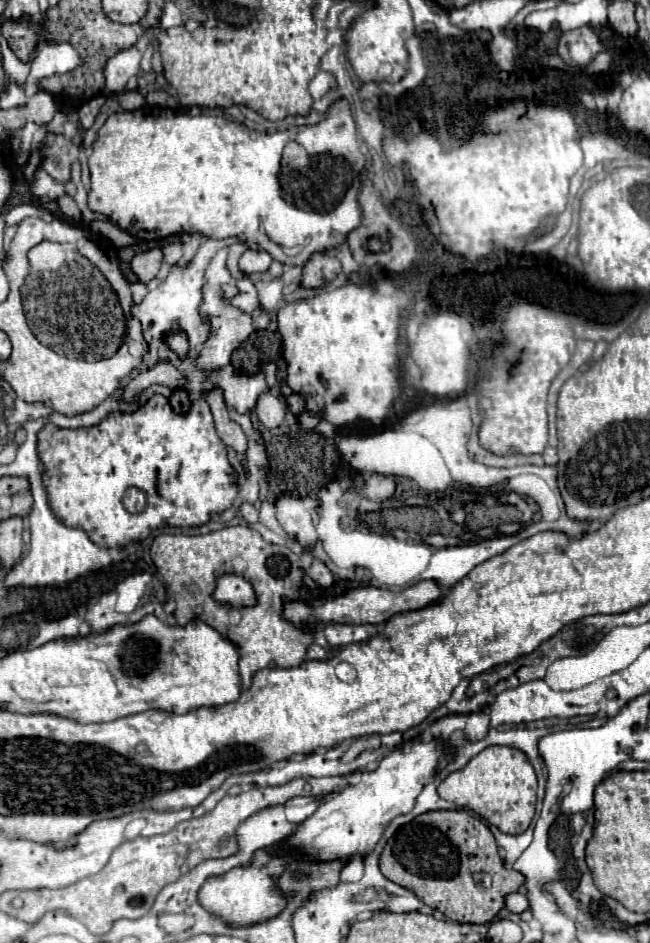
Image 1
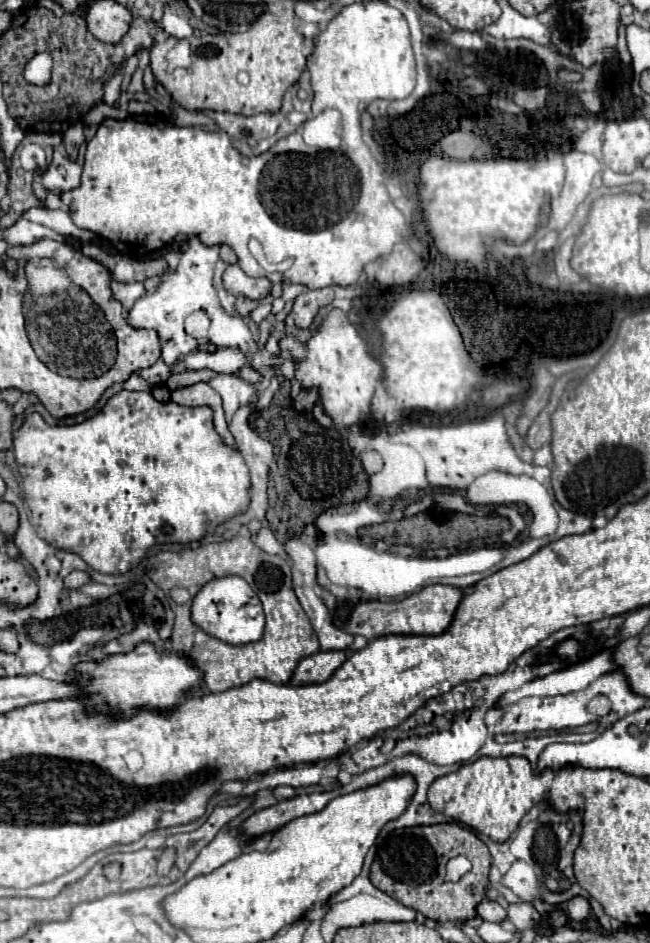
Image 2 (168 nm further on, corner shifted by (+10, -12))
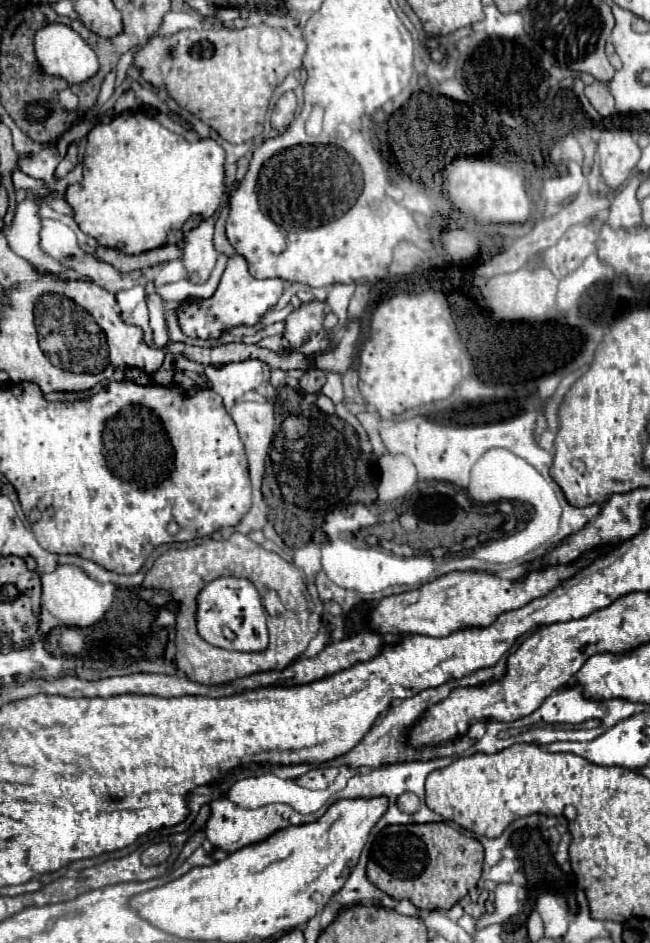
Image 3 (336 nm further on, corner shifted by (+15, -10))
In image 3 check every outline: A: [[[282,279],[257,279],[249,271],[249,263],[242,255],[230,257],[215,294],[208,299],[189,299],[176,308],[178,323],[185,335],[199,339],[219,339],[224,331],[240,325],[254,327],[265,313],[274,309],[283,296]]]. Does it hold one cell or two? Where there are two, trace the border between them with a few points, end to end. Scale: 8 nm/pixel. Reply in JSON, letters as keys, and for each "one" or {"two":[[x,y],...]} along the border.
{"A":"one"}

